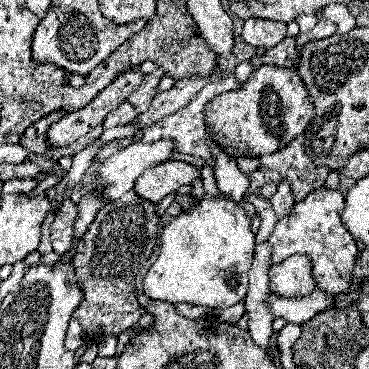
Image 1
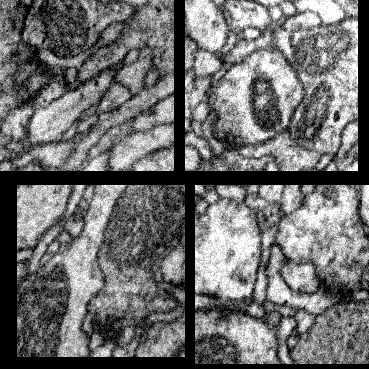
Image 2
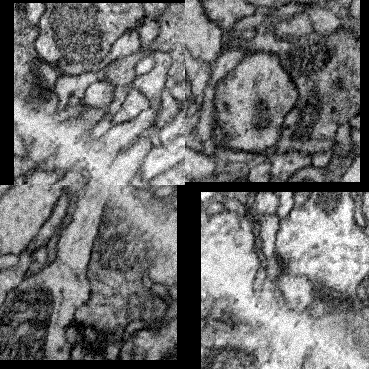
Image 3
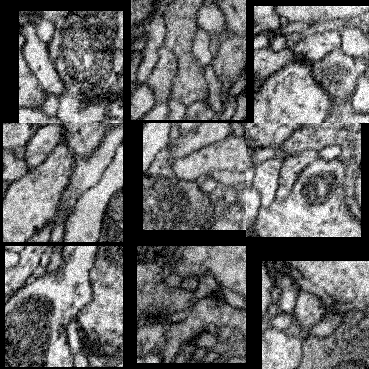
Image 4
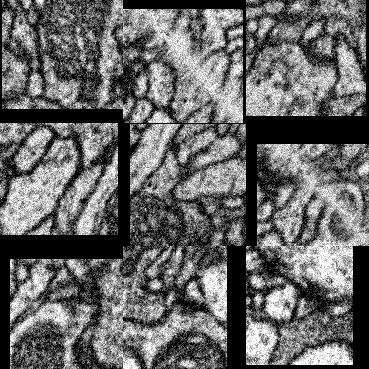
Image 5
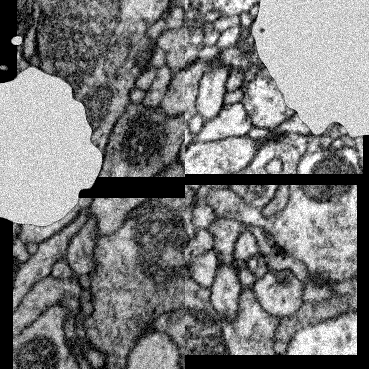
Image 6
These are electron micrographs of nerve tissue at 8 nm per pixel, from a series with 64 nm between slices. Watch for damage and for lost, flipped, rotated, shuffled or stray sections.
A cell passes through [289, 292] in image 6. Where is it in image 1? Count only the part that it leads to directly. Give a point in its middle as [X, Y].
[293, 278]

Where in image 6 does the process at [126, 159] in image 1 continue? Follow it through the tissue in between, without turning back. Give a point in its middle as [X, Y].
[233, 121]

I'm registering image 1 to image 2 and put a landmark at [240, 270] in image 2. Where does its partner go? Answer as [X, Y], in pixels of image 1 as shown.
[230, 275]

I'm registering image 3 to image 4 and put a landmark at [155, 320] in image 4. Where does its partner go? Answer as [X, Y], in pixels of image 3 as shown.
[144, 322]

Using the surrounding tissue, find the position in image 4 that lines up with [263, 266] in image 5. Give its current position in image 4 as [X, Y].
[288, 280]

